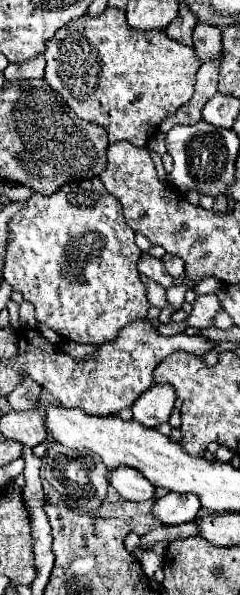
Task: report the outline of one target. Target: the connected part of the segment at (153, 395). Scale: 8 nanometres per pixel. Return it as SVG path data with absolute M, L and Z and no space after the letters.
M155 384L147 392L139 396L139 400L133 404L133 420L147 426L155 428L163 422L169 420L175 404L175 390L169 384Z

